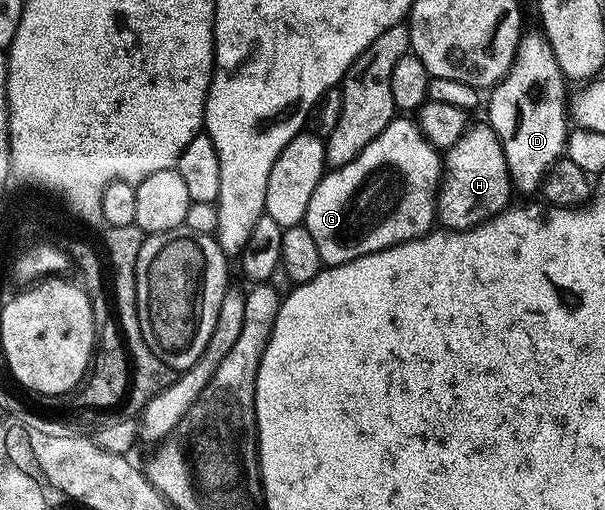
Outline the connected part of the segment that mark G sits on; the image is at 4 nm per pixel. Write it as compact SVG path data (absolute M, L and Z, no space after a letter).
M395 118L352 162L327 171L308 202L304 226L320 249L323 265L347 264L362 256L372 255L399 245L420 241L431 231L440 208L440 189L444 184L444 160L430 137L410 118Z

